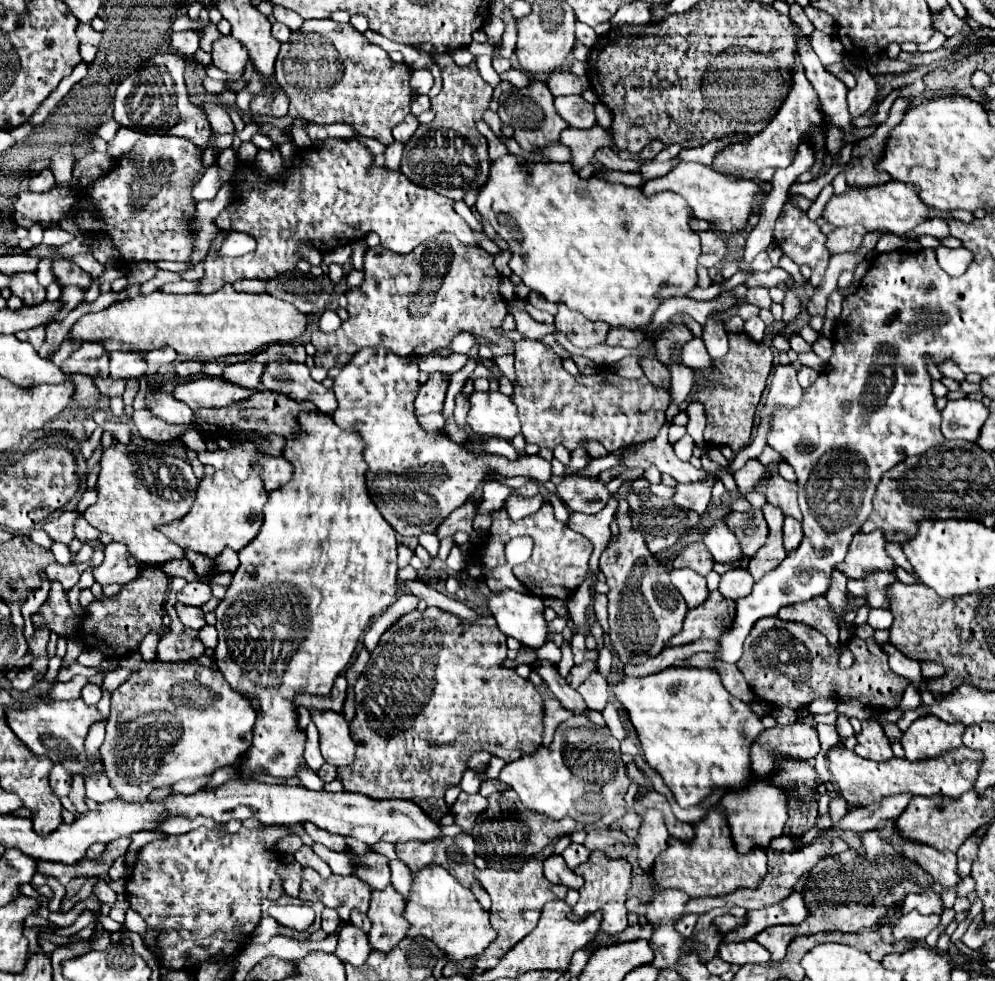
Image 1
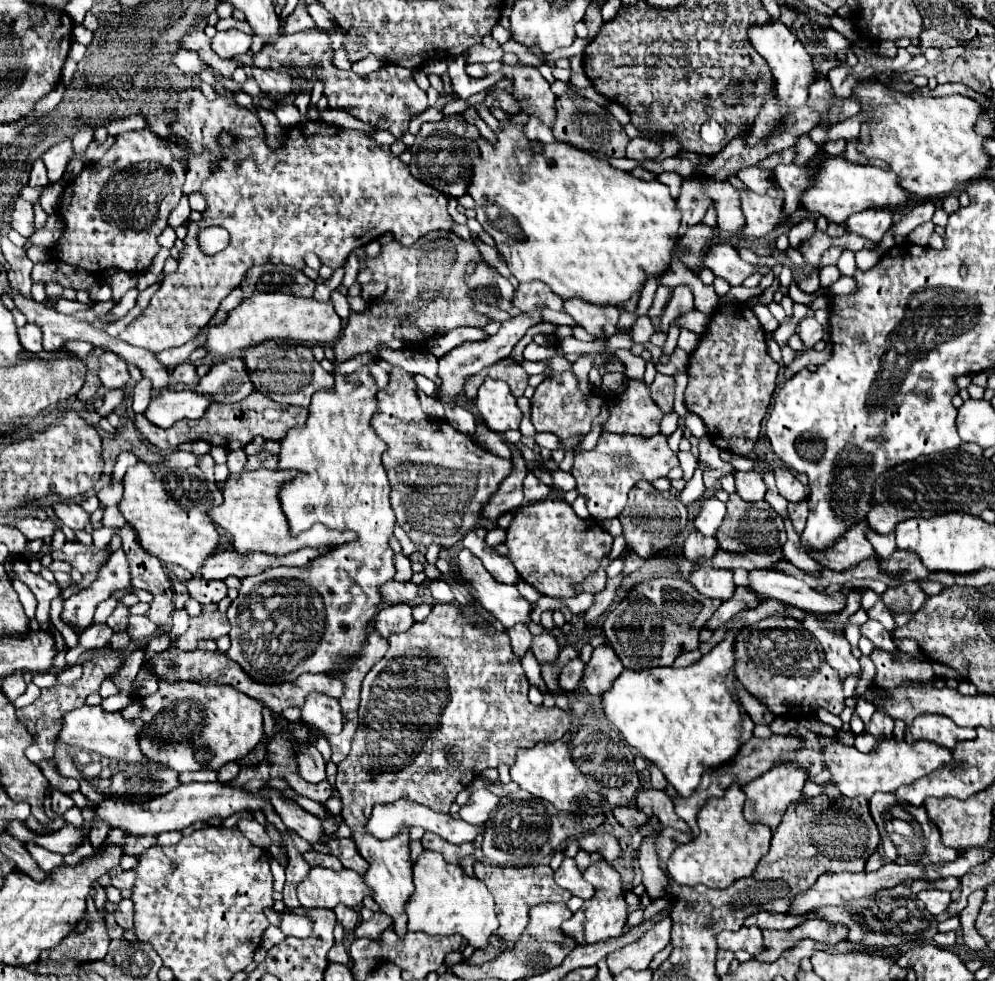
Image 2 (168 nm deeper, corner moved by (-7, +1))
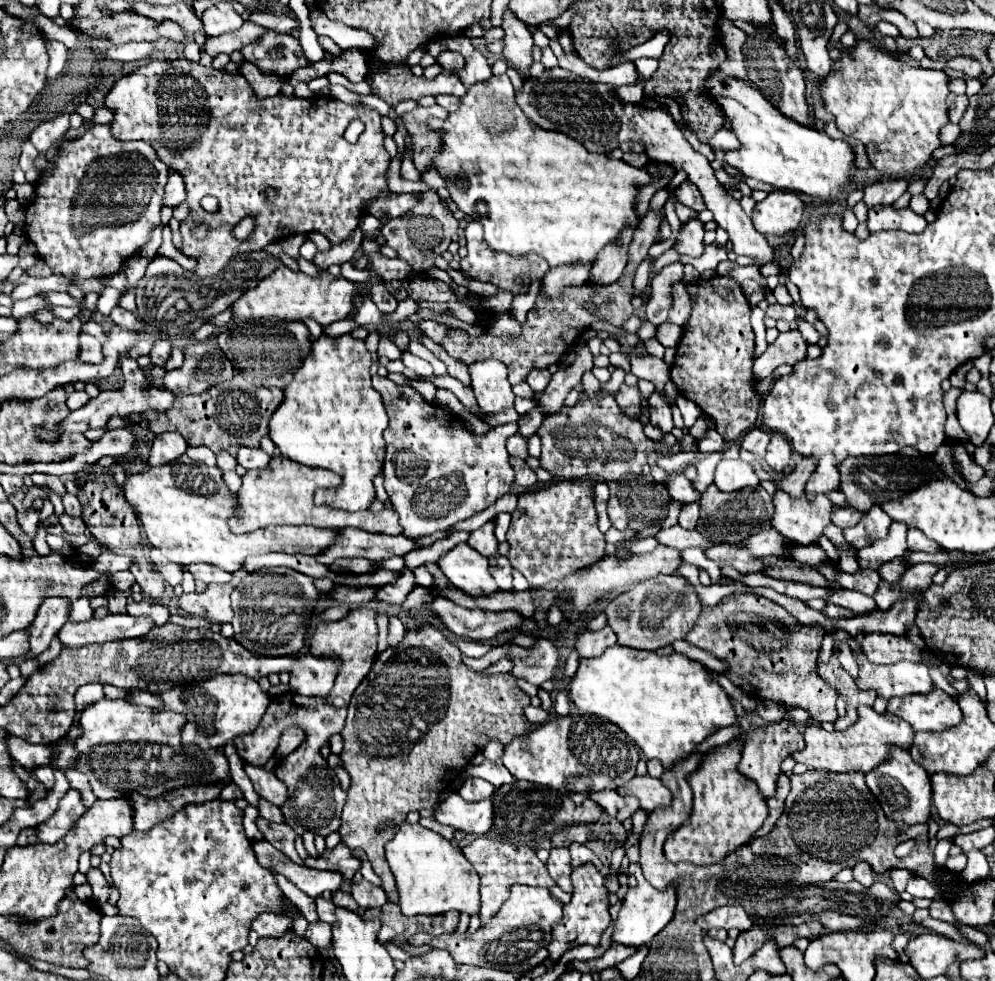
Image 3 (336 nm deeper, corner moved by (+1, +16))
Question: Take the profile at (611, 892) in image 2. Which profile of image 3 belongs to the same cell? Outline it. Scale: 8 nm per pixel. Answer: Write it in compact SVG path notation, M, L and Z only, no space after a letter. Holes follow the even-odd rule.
M582 864L582 866L574 868L572 884L574 884L574 892L572 892L572 900L568 904L564 904L564 918L560 924L556 924L552 928L552 942L548 946L548 952L554 962L572 946L580 946L580 944L596 946L600 942L602 932L612 922L606 878L596 870L594 864Z

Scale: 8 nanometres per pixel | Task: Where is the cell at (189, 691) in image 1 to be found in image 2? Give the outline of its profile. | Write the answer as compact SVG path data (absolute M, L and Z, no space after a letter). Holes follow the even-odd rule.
M160 681L154 695L134 697L132 705L120 711L124 717L154 717L140 739L142 753L164 767L182 771L218 771L222 765L248 755L264 735L262 703L226 685L170 683Z

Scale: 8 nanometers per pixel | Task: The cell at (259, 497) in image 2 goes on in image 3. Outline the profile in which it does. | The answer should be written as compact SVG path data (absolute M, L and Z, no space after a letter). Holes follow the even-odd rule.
M279 455L272 457L266 468L248 470L242 476L242 486L238 490L238 516L228 520L232 532L237 534L266 528L270 524L294 524L294 526L318 526L318 528L344 528L354 526L366 532L380 534L400 534L398 514L394 510L384 510L380 514L372 512L344 512L326 506L314 506L312 494L318 486L338 486L340 476L326 468L312 468L292 462L289 458ZM264 522L264 524L262 524Z

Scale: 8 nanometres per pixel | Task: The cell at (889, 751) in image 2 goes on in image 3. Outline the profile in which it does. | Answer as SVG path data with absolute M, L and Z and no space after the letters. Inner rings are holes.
M860 706L858 708L858 722L844 732L826 732L824 728L812 724L804 730L806 748L802 752L792 754L796 762L806 764L814 770L828 770L828 772L862 772L868 774L876 766L884 764L890 758L890 746L896 744L902 750L910 750L914 744L914 730L904 720L896 716L878 714L874 708Z

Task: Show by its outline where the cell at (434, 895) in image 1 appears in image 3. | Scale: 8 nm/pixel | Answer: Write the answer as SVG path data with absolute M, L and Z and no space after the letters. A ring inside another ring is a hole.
M402 822L394 838L386 844L386 860L396 876L400 910L404 916L436 916L450 910L466 912L470 916L480 912L480 878L474 866L462 856L460 848L434 830Z

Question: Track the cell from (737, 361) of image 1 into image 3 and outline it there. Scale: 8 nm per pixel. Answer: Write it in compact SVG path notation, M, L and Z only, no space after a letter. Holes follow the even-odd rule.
M730 278L694 280L686 288L692 296L692 316L684 324L670 376L680 394L712 418L716 432L732 442L754 426L764 400L756 390L758 380L752 370L754 332L750 326L750 304L740 284Z

